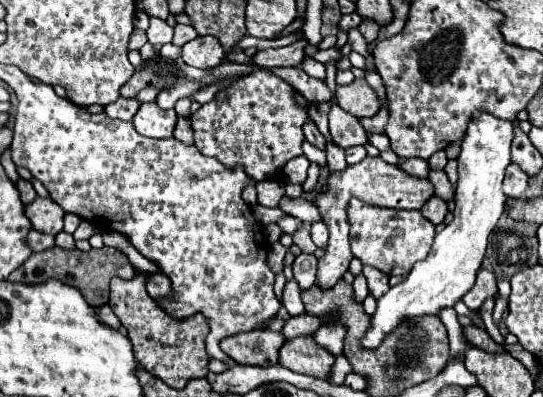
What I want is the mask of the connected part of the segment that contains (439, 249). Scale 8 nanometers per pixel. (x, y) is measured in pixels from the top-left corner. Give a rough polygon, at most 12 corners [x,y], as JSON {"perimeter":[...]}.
{"perimeter":[[477,110],[453,220],[377,300],[359,346],[453,308],[475,284],[507,196],[515,124]]}

